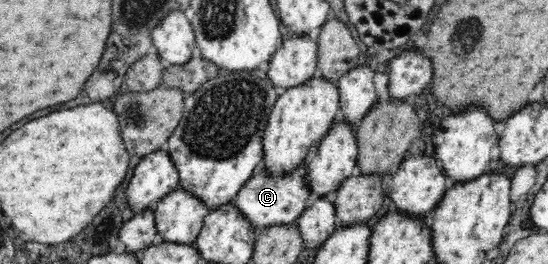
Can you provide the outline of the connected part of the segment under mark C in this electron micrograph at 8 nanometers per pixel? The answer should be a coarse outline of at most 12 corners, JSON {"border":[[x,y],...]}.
{"border":[[307,164],[272,176],[260,166],[236,194],[254,229],[294,225],[314,196]]}

